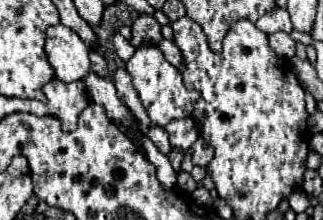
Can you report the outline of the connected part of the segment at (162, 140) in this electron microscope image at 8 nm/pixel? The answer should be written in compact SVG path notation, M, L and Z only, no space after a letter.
M155 126L155 128L151 128L151 130L147 132L147 136L149 136L149 138L151 138L151 142L159 148L159 152L161 152L161 154L169 156L169 154L173 152L173 146L169 144L169 138L167 138L167 134L165 134L165 130L163 130L163 128Z

